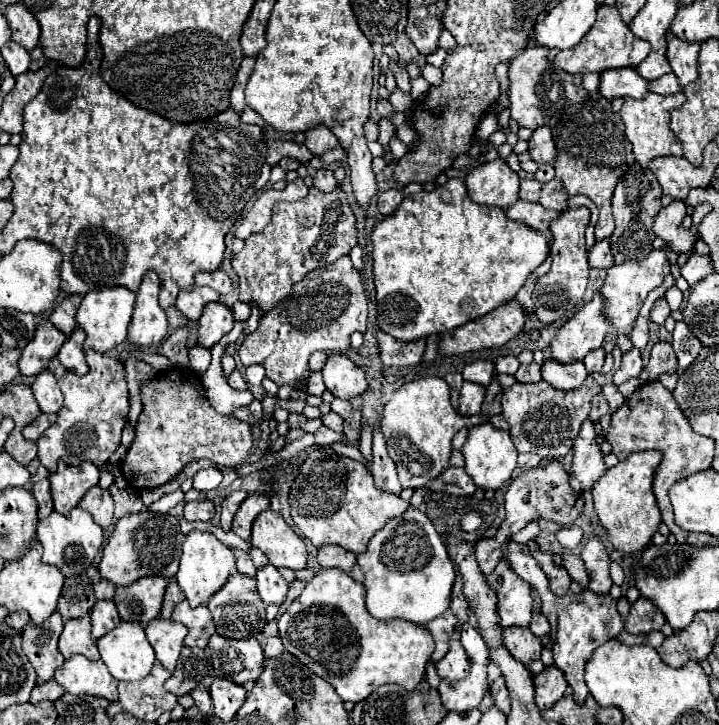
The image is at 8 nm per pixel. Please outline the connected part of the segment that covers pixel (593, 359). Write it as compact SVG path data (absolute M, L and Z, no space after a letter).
M595 349L595 351L587 353L585 359L583 359L583 363L585 363L585 367L587 367L587 373L597 373L597 371L601 371L603 361L605 361L605 351L603 351L603 349Z

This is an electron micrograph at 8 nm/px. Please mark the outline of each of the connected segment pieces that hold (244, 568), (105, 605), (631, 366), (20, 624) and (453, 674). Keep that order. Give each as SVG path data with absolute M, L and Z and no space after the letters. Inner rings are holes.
M233 547L231 549L233 551L233 555L235 555L235 559L237 559L237 571L239 573L245 573L245 575L251 575L251 577L255 577L255 565L253 565L253 561L251 561L251 557L249 557L249 553L247 551L243 551L243 549L237 549L237 547Z
M99 599L95 603L95 607L91 609L91 625L93 625L93 637L99 639L105 633L109 633L111 629L115 629L119 625L119 613L113 601L105 601Z
M633 347L631 351L627 351L627 353L623 355L621 367L619 367L619 369L615 371L615 375L613 375L613 383L615 383L615 385L621 385L621 383L625 383L625 381L631 379L631 377L639 377L641 369L643 369L641 353L639 353L639 349Z
M13 611L13 613L9 613L7 619L5 619L5 623L7 623L9 627L19 629L19 631L27 625L27 621L29 621L29 615L27 615L25 611Z
M459 632L453 633L447 655L441 661L437 661L435 667L437 667L439 677L441 679L449 679L449 681L463 679L469 673L469 659L467 659L465 649L461 645Z

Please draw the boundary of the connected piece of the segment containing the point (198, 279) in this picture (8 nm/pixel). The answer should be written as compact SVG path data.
M221 269L211 271L211 273L199 271L199 273L195 275L195 285L207 285L207 287L215 289L215 291L221 293L221 295L225 295L225 293L229 293L229 291L233 289L229 275L227 275L225 271L221 271Z

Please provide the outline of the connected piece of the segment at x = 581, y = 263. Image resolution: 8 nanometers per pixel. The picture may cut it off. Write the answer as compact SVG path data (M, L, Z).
M577 207L563 211L557 221L551 223L553 243L551 243L551 255L553 263L551 269L537 279L533 301L535 301L535 315L541 323L555 323L559 319L569 319L575 315L583 305L583 295L589 281L589 261L587 261L587 249L585 249L585 227L589 225L589 209Z

